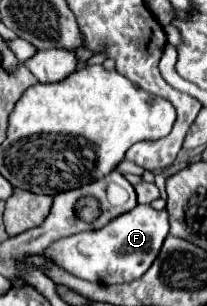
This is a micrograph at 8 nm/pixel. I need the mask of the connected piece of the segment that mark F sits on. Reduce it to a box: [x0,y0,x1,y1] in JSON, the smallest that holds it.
[44,206,168,286]

